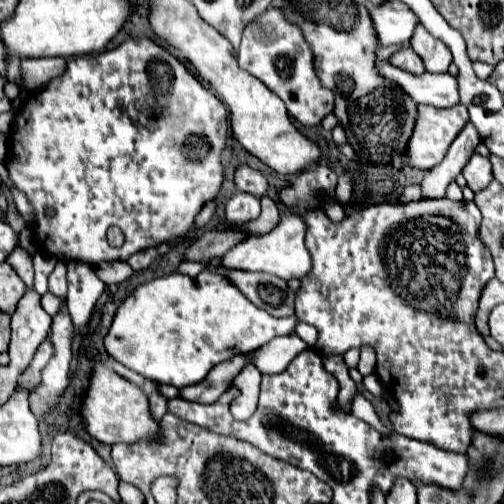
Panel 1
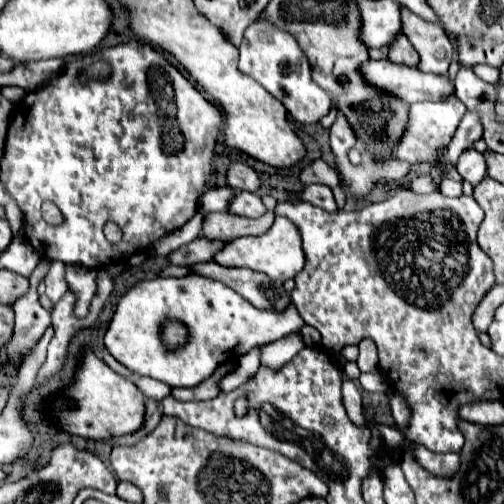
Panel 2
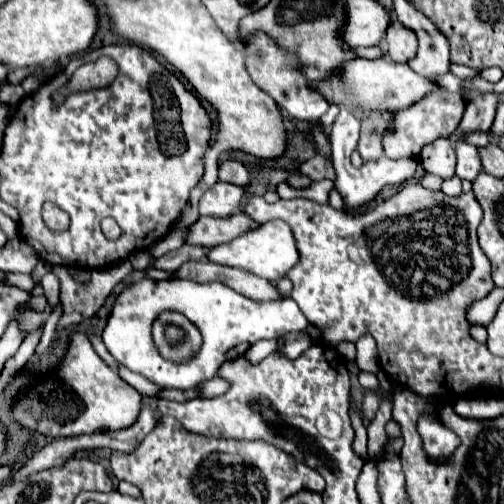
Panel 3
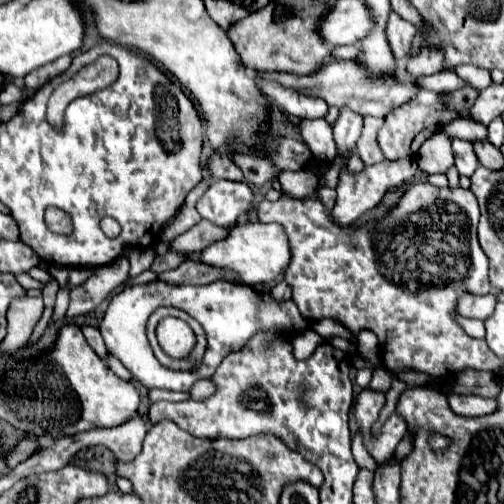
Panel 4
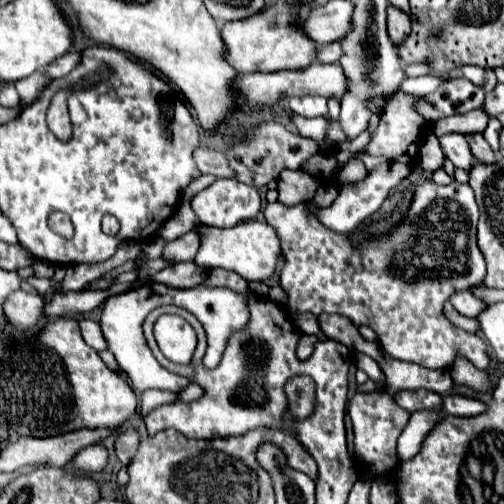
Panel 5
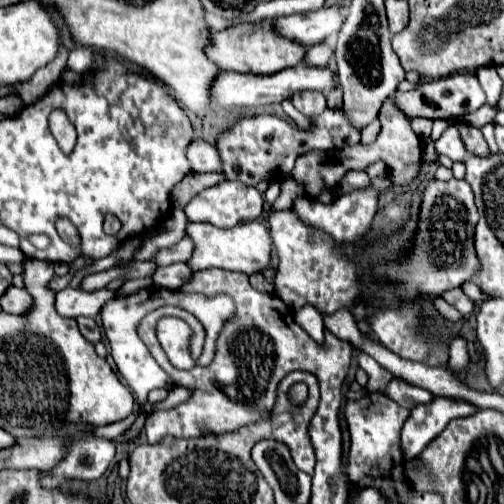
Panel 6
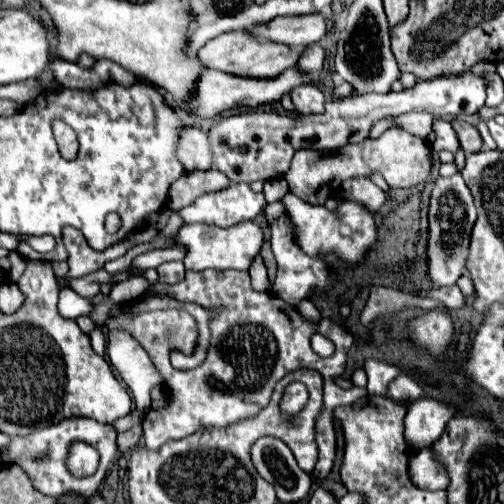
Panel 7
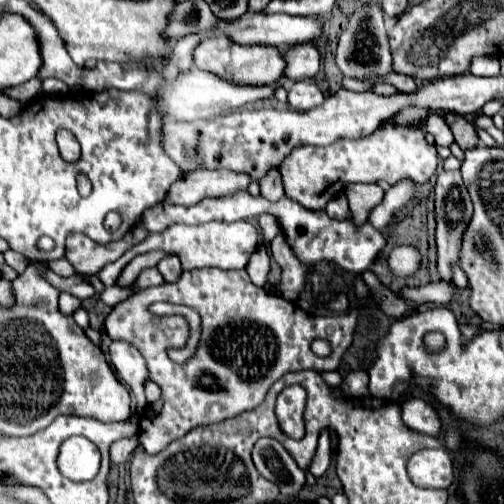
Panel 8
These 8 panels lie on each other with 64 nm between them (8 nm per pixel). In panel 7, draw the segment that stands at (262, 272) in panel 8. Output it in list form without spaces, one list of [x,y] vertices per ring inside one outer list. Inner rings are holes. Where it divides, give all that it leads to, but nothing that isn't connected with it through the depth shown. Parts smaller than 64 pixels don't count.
[[[256,260],[252,270],[250,270],[250,278],[252,278],[252,288],[254,290],[270,290],[270,282],[268,282],[268,274],[266,274],[266,266],[264,260]]]

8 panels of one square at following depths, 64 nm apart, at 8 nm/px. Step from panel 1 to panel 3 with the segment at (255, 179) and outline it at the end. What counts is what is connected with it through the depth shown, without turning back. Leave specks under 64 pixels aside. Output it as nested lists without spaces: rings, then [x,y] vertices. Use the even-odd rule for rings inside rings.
[[[224,160],[224,162],[220,162],[218,166],[220,166],[218,178],[220,178],[222,182],[236,184],[236,186],[242,186],[242,188],[250,186],[252,174],[248,172],[248,168],[246,168],[242,162],[238,162],[238,160]]]

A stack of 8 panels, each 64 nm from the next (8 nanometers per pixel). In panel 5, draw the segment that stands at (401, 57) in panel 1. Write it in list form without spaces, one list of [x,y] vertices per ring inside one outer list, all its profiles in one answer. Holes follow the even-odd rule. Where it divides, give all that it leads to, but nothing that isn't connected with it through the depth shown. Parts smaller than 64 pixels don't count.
[[[388,6],[388,36],[392,44],[400,46],[408,38],[410,32],[412,32],[412,24],[410,24],[408,14],[398,12],[398,8]]]

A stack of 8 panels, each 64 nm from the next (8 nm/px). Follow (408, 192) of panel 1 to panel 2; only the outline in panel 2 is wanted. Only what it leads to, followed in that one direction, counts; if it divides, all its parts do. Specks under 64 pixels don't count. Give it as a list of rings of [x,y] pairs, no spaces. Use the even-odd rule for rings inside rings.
[[[420,176],[416,180],[412,180],[408,184],[408,188],[416,194],[428,194],[428,192],[436,192],[436,188],[432,188],[432,184],[428,184],[428,176]]]

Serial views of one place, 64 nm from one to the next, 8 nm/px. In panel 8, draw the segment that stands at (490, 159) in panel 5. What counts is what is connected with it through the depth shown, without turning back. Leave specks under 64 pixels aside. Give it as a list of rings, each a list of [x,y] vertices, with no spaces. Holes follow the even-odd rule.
[[[448,114],[446,120],[448,120],[448,126],[452,128],[456,144],[462,150],[470,150],[470,148],[478,146],[478,134],[476,134],[476,128],[472,122],[468,122],[464,116],[456,116],[456,114]]]

